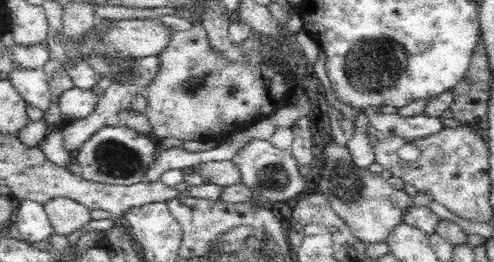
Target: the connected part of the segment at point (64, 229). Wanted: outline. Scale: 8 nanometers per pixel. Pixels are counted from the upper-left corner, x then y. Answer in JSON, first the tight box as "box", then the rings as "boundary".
{"box":[44,199,92,236],"boundary":[[[49,199],[44,208],[57,235],[67,236],[92,220],[90,209],[72,199]]]}

